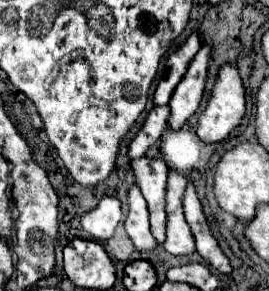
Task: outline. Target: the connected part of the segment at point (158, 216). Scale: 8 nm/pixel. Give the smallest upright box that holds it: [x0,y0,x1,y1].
[131,157,169,243]

